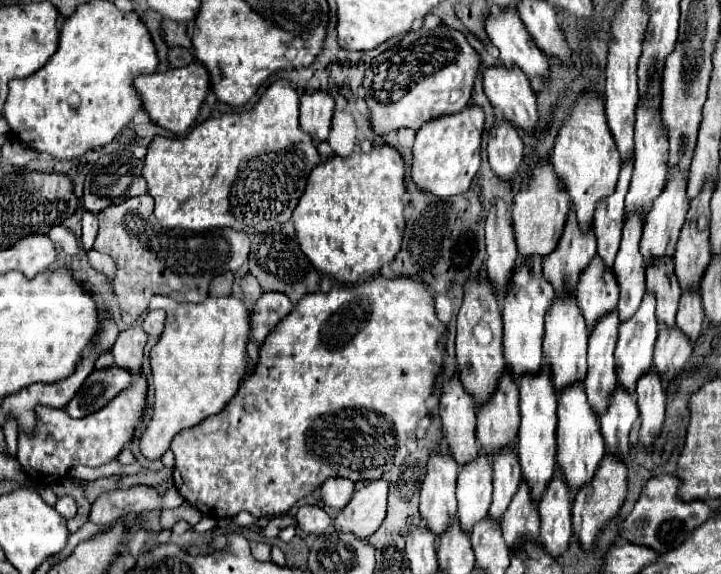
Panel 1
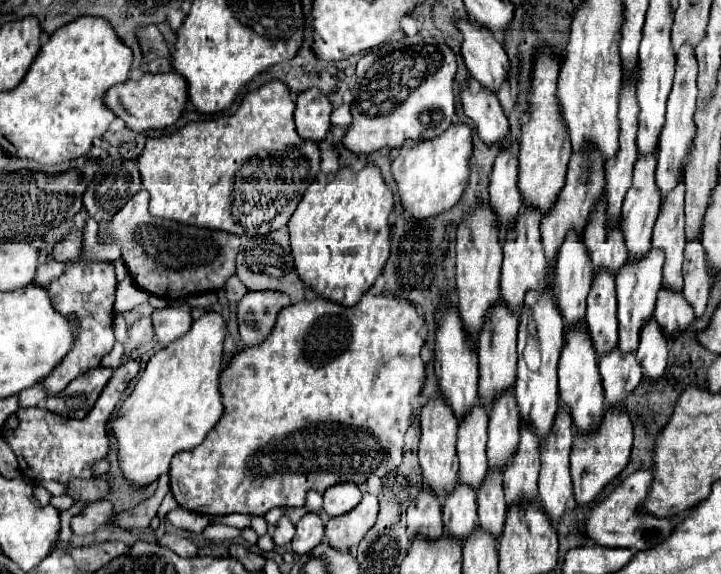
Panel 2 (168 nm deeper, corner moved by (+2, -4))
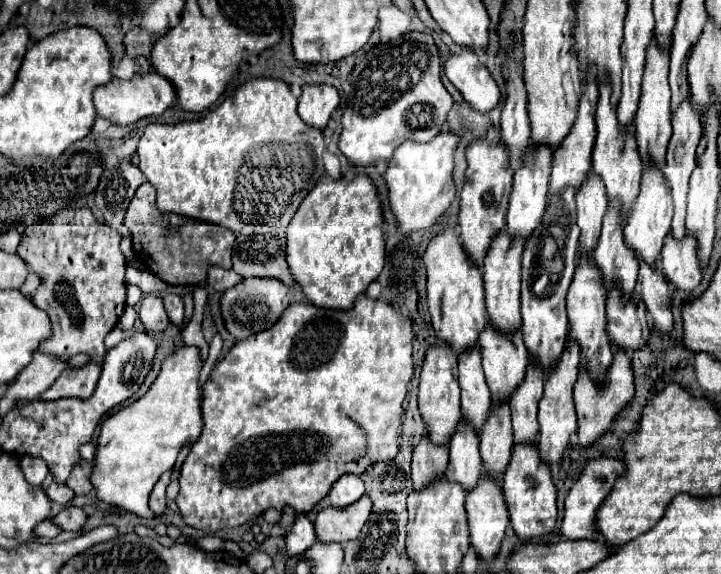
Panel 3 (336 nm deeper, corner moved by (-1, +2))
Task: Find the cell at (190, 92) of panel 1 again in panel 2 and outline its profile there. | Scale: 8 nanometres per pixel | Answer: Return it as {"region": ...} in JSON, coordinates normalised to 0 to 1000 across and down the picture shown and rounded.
{"region":[[[201,127],[193,141],[173,141],[168,148],[157,148],[146,162],[146,183],[173,211],[173,218],[190,232],[209,225],[232,225],[243,218],[251,204],[254,186],[259,179],[259,145],[248,127]]]}

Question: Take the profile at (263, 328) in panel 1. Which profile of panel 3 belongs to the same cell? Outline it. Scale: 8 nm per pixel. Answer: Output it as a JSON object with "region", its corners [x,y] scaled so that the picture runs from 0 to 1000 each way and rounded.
{"region":[[[338,486],[333,497],[311,507],[308,514],[308,549],[313,559],[313,573],[327,591],[344,591],[352,580],[374,573],[391,542],[405,528],[408,503],[397,500],[391,490],[383,486]]]}

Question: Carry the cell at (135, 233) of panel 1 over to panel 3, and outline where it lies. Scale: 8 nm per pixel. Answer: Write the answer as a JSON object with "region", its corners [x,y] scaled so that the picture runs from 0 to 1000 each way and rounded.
{"region":[[[197,319],[189,329],[178,357],[172,392],[183,406],[189,451],[202,462],[205,472],[236,497],[286,497],[291,465],[302,462],[322,469],[322,430],[327,409],[319,399],[297,389],[283,389],[239,371],[222,371],[216,364],[216,329],[208,319]]]}

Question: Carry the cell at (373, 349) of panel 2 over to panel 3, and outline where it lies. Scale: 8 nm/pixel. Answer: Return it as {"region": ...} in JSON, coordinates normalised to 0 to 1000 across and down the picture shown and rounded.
{"region":[[[505,510],[494,521],[494,531],[483,542],[472,538],[447,538],[433,528],[405,528],[394,542],[394,552],[383,559],[383,566],[366,580],[355,580],[338,594],[330,594],[316,618],[297,639],[288,664],[283,667],[283,699],[280,699],[280,723],[283,723],[283,751],[277,765],[264,779],[252,817],[250,817],[250,859],[244,866],[244,880],[255,908],[275,922],[275,925],[305,925],[316,918],[336,915],[366,887],[391,887],[394,880],[405,880],[413,894],[427,894],[441,873],[447,873],[458,848],[466,841],[469,831],[477,824],[505,824],[505,817],[521,803],[544,803],[552,793],[552,747],[558,740],[560,723],[560,695],[566,688],[566,671],[574,657],[574,573],[571,556],[549,542],[541,528],[527,521],[513,521]]]}

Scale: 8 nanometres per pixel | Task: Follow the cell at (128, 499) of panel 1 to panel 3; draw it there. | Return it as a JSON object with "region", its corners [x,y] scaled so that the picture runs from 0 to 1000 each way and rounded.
{"region":[[[94,880],[89,883],[75,904],[72,904],[78,915],[83,915],[89,925],[108,925],[117,918],[117,911],[122,908],[122,897],[117,887],[111,883],[103,883],[103,880]]]}

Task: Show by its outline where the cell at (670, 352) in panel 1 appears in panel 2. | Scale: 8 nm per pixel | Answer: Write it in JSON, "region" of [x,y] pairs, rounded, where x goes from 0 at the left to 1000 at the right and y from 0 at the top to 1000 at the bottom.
{"region":[[[922,497],[911,510],[911,531],[908,531],[906,549],[925,584],[945,580],[964,556],[961,535],[956,535],[956,528],[950,528],[945,507],[939,507],[939,514],[933,514],[933,507],[922,507]]]}

